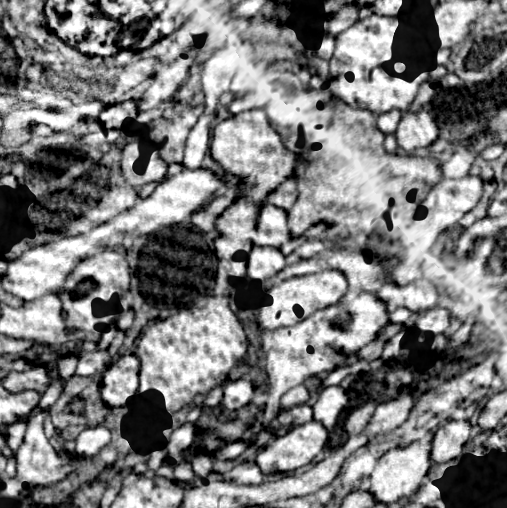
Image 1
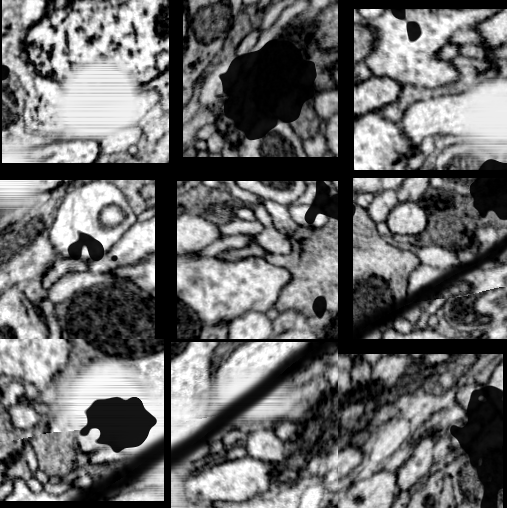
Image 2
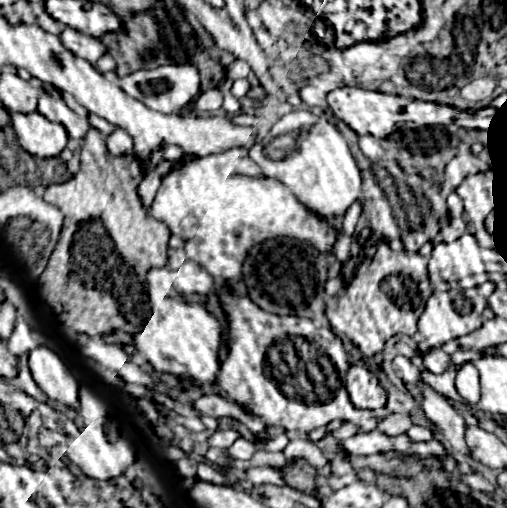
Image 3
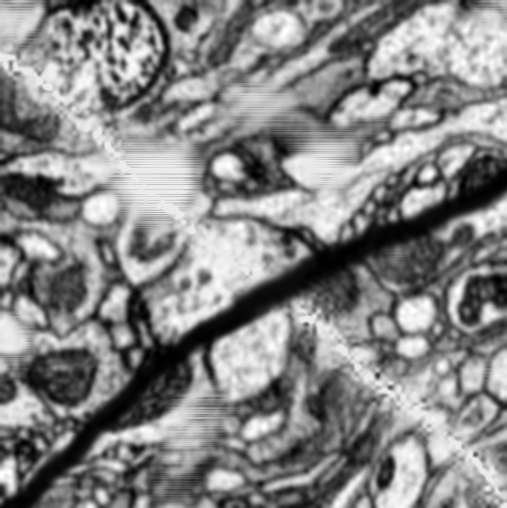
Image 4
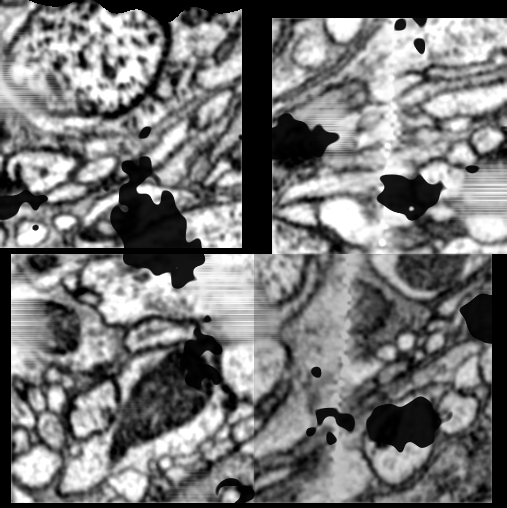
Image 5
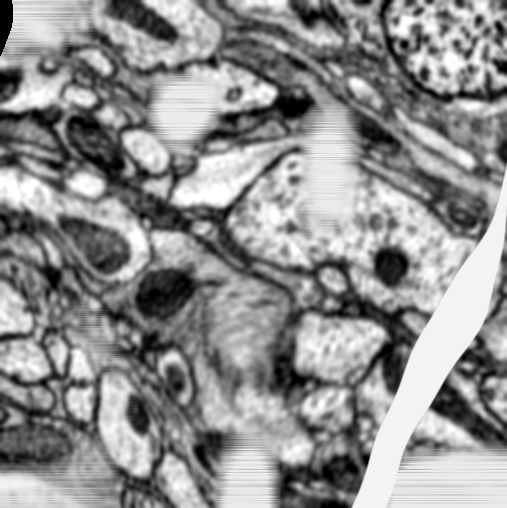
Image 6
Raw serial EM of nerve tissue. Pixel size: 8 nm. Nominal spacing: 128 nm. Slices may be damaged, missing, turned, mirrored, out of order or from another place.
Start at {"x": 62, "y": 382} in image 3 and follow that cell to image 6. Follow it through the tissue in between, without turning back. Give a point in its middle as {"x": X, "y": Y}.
{"x": 81, "y": 403}

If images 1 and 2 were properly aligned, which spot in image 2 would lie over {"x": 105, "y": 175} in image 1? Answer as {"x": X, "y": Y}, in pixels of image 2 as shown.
{"x": 49, "y": 223}

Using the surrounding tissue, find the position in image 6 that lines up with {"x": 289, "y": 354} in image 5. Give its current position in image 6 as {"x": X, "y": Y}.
{"x": 275, "y": 315}

